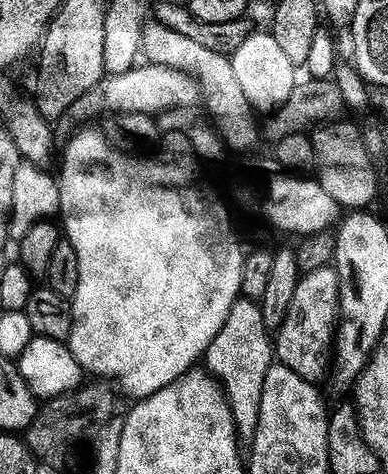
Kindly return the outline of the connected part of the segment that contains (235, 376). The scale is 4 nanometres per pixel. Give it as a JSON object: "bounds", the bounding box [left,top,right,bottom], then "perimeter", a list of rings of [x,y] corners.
{"bounds":[203,297,275,440],"perimeter":[[[238,297],[237,302],[231,304],[223,326],[215,332],[215,340],[211,340],[203,355],[204,369],[221,383],[225,391],[238,439],[249,440],[253,437],[259,420],[259,400],[263,396],[263,376],[267,376],[267,368],[274,361],[275,346],[271,341],[271,331],[263,324],[260,305],[254,299]]]}

